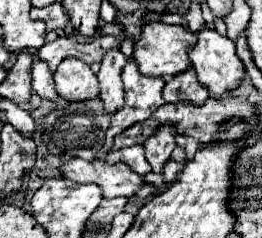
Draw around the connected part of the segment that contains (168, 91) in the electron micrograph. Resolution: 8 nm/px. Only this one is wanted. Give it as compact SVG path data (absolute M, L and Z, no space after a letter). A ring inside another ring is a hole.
M188 67L186 71L174 75L166 85L164 85L164 101L180 101L180 99L188 99L194 105L202 105L208 97L210 91L198 83L196 75L194 75L194 67Z

